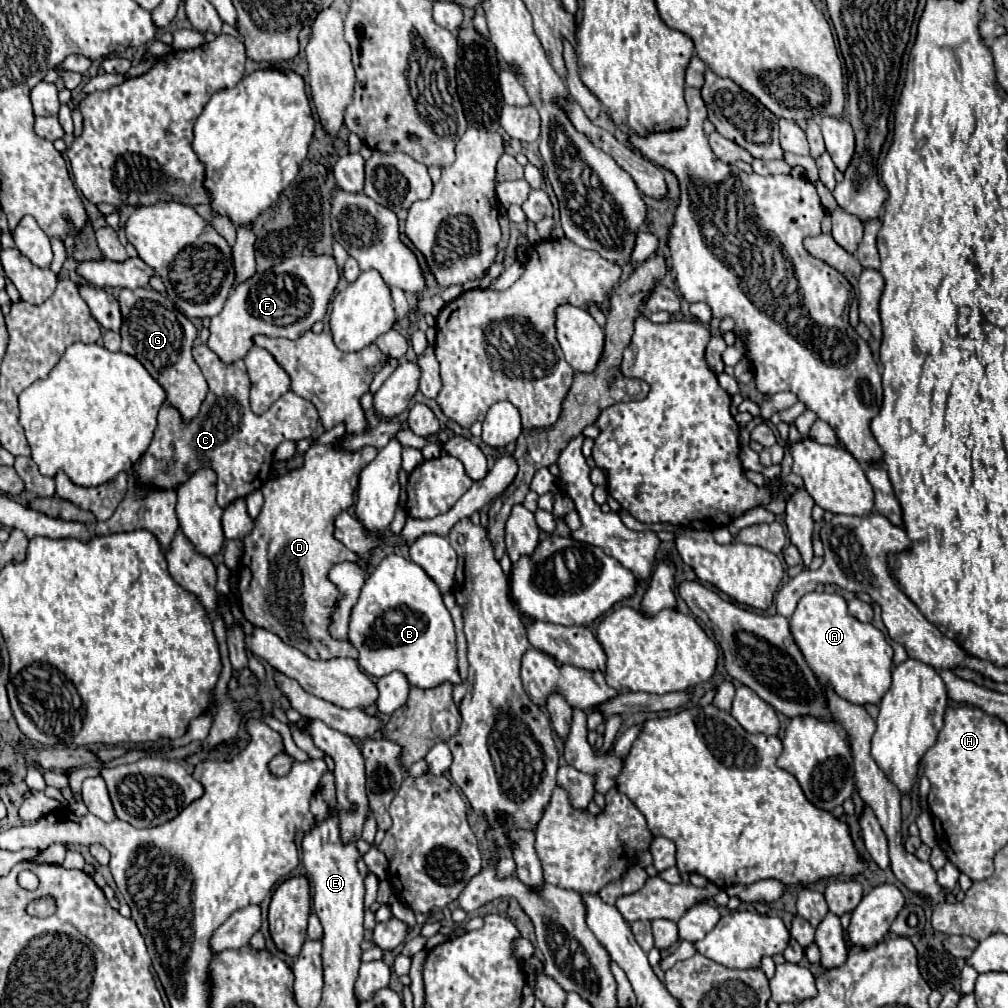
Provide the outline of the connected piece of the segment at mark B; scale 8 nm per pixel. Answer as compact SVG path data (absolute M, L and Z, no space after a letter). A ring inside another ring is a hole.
M388 554L366 578L360 598L350 614L350 642L358 650L360 668L372 676L380 678L394 670L406 674L408 682L420 688L434 688L440 682L448 680L452 684L460 682L458 660L456 660L456 632L450 612L442 602L442 594L436 582L412 560L406 560L398 554Z

